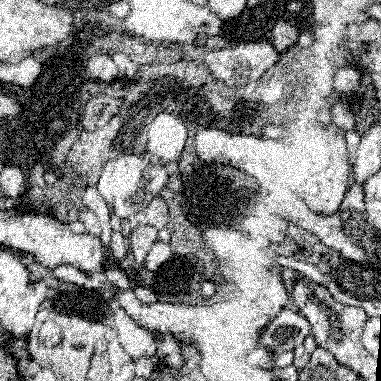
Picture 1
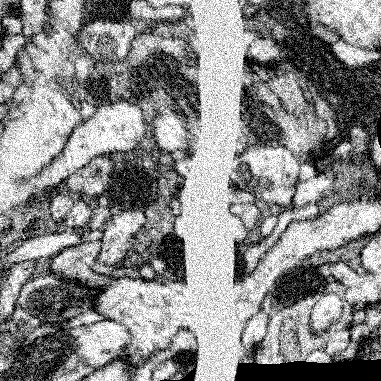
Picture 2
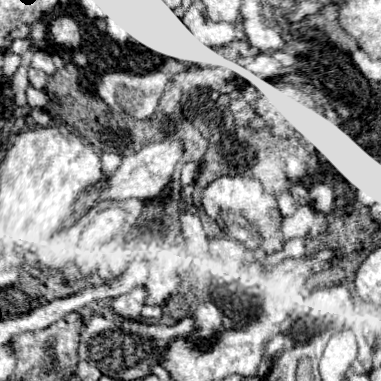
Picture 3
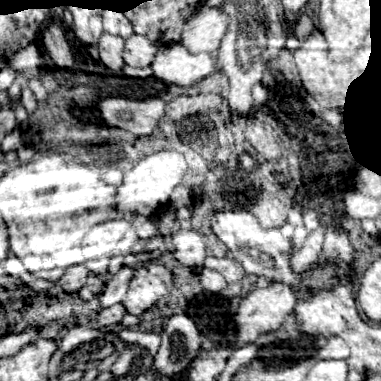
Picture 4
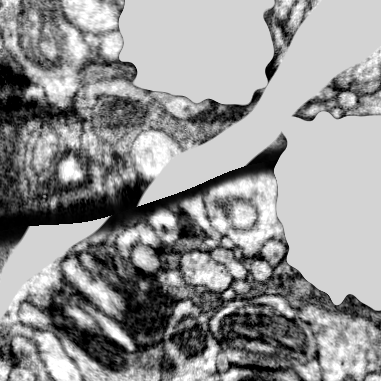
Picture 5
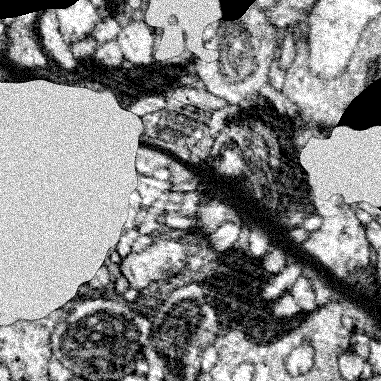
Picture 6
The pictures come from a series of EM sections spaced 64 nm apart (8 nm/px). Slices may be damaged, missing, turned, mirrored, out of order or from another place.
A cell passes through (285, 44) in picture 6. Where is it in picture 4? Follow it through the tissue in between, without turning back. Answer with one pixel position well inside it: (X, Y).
(304, 29)

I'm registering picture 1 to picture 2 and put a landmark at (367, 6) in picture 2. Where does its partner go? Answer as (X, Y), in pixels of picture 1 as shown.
(0, 24)

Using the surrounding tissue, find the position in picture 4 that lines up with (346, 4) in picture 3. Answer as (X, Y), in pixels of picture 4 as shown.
(295, 46)

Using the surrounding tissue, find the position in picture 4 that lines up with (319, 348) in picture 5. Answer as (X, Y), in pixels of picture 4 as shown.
(45, 375)

